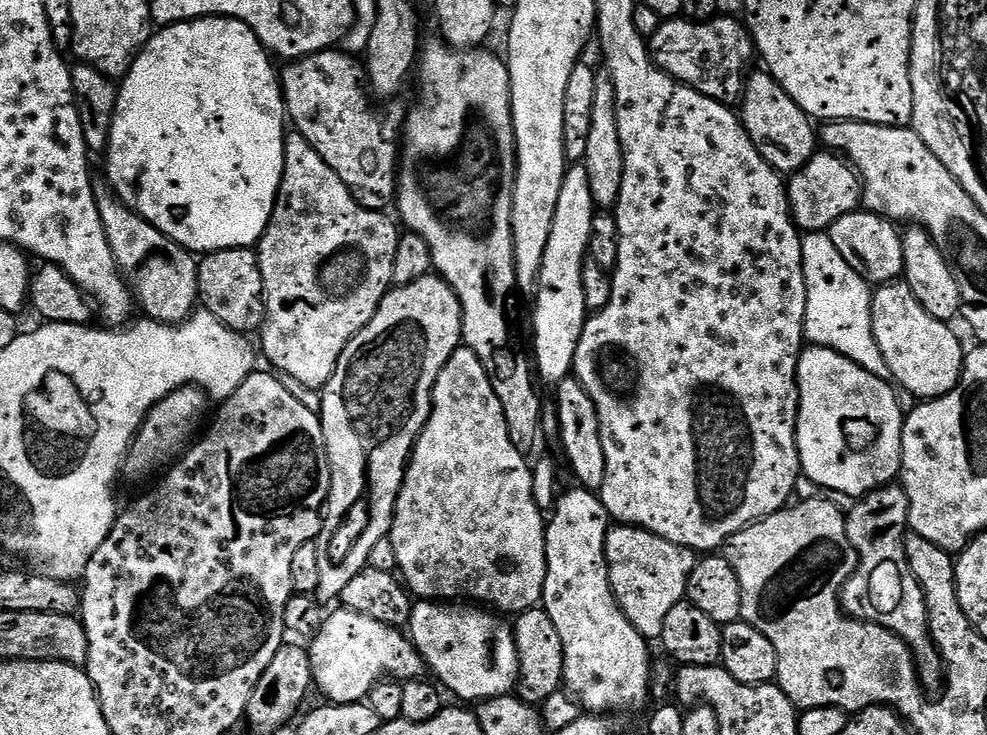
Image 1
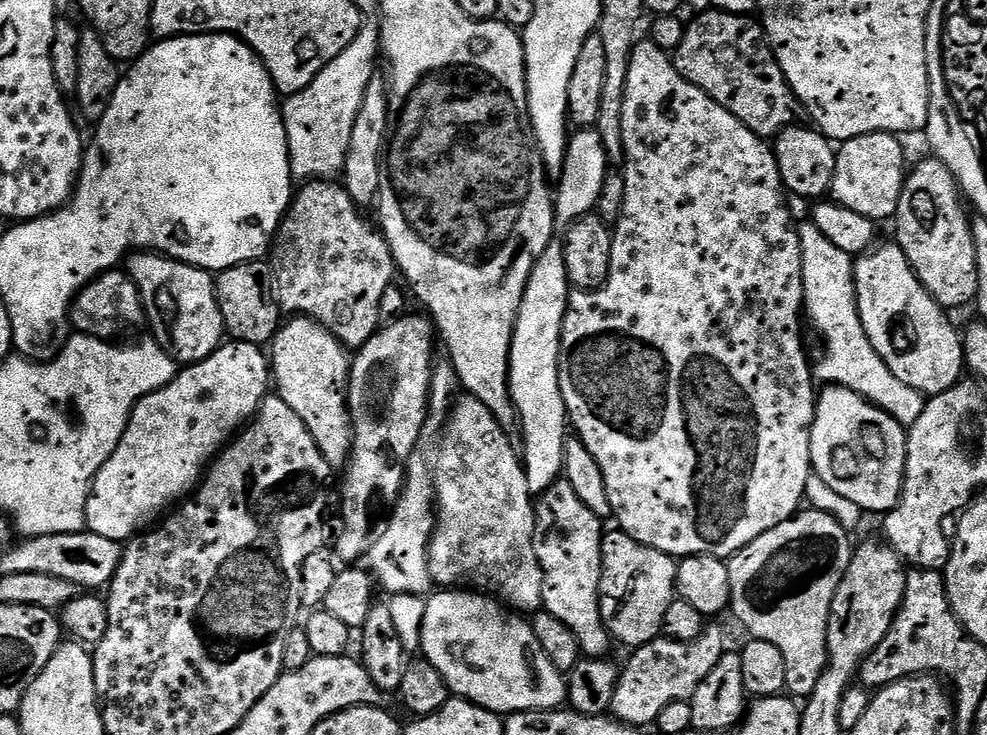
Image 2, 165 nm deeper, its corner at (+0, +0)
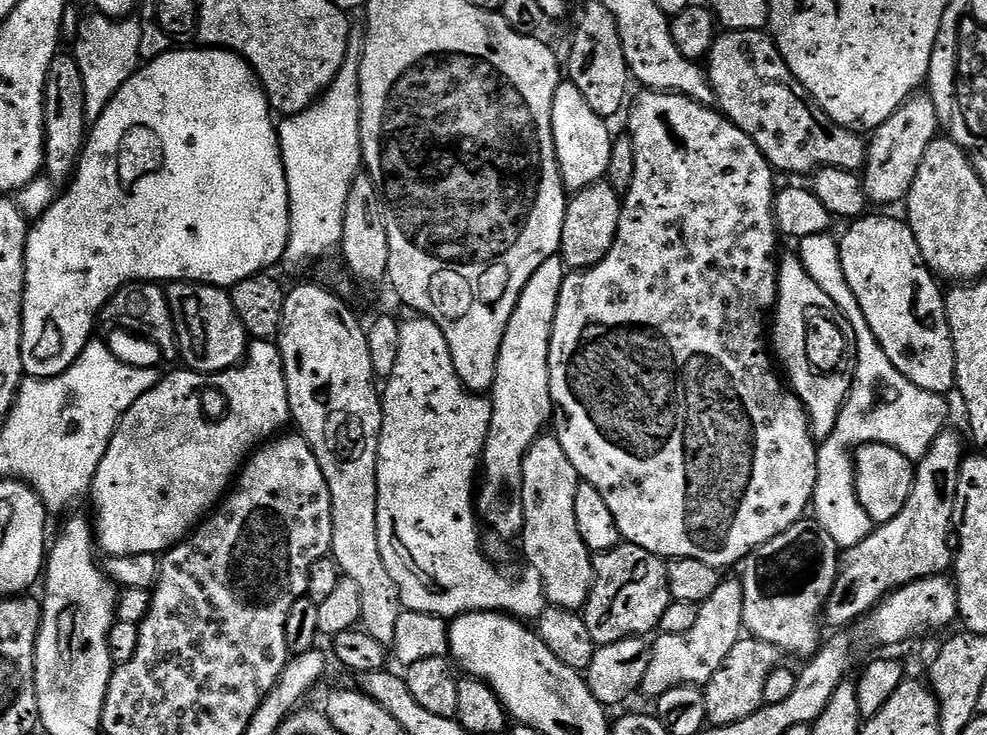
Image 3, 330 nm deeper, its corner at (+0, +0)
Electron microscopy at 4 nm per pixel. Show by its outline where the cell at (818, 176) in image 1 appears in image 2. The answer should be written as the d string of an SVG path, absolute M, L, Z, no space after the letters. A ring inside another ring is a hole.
M875 132L843 141L836 154L831 199L846 210L854 210L854 214L862 214L862 218L891 221L906 179L904 148L896 140L893 133Z

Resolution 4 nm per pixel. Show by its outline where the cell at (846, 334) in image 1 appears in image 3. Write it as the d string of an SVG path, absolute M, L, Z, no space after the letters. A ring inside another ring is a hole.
M828 232L814 234L799 241L798 248L806 274L810 274L810 278L814 278L814 282L818 282L830 298L834 298L834 306L842 310L856 335L856 372L852 376L852 388L844 400L834 430L817 447L816 485L810 505L811 511L816 511L816 523L826 530L826 534L830 534L830 538L834 538L841 550L847 550L858 546L858 542L870 535L874 527L858 500L852 451L862 444L886 444L894 446L894 450L909 460L919 462L930 450L936 435L945 431L948 404L941 393L927 392L914 386L914 382L907 380L892 365L890 358L886 358L878 338L874 338L866 322L866 314L862 314L862 306L858 306L858 298L854 298L854 290L850 290L850 282L846 282L837 237Z

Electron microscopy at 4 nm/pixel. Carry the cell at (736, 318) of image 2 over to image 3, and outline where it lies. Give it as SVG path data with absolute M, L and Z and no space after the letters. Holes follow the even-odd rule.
M644 90L641 93L641 96L633 104L631 101L630 111L627 113L629 116L626 132L634 142L634 182L630 182L630 190L623 193L622 196L618 234L614 246L610 246L610 254L606 254L606 258L602 258L602 262L598 262L598 266L569 271L565 275L562 290L558 294L558 306L556 307L556 317L552 323L552 337L548 351L548 385L552 391L552 403L555 411L559 413L554 420L554 434L562 446L562 450L566 450L566 458L570 458L570 462L574 462L574 470L580 475L581 481L594 486L594 490L598 490L598 494L602 494L602 498L606 498L606 506L610 506L610 514L614 514L614 522L618 526L621 537L627 543L642 546L642 550L650 550L650 554L661 558L673 560L698 558L698 562L706 562L706 566L725 570L724 568L730 567L731 564L739 565L758 545L770 542L770 538L778 538L778 534L790 530L790 526L794 526L800 520L805 519L816 485L816 450L818 444L813 437L812 428L808 424L808 415L802 406L802 402L782 379L781 373L774 363L774 356L770 351L770 332L766 327L770 320L770 313L776 307L776 296L780 292L780 269L778 267L778 255L776 256L778 229L774 207L778 184L772 181L774 169L762 154L762 150L758 150L758 146L754 146L751 138L742 130L738 130L738 126L734 126L723 112L715 107L691 100L688 96L679 96L677 92Z

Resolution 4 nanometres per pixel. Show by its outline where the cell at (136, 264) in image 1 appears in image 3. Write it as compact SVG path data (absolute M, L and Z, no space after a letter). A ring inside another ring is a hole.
M178 280L166 288L172 321L176 327L176 346L183 367L193 372L225 372L244 359L250 337L234 310L231 295L213 284L194 284Z

